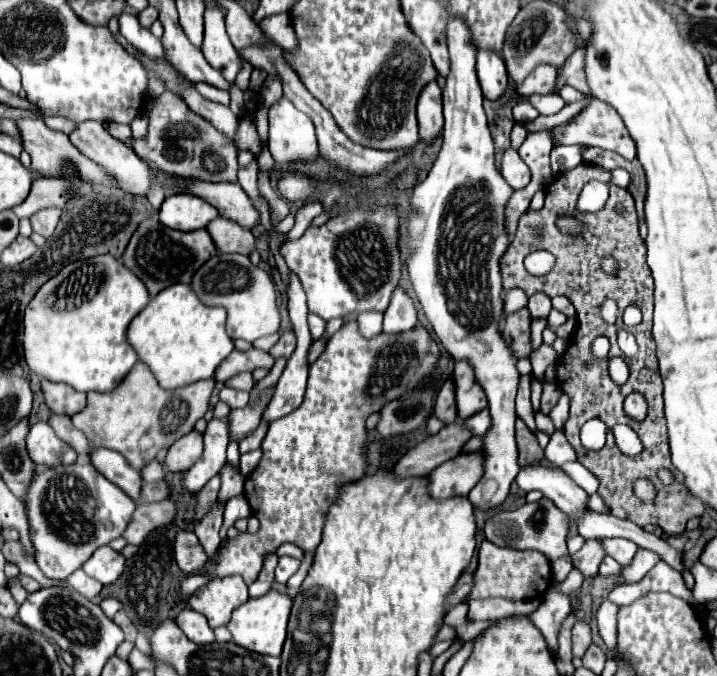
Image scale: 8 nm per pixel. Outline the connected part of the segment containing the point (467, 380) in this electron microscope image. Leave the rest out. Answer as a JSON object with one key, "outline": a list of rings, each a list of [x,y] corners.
{"outline":[[[465,360],[455,362],[453,384],[455,384],[459,420],[467,420],[469,416],[473,416],[473,412],[479,412],[481,408],[487,406],[485,392],[481,384],[475,380],[475,372],[473,372],[473,366],[469,366],[469,362]]]}

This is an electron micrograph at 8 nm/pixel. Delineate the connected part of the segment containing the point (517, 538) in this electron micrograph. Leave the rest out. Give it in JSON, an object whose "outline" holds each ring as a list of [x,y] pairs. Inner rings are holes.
{"outline":[[[541,498],[539,502],[525,504],[513,512],[501,510],[485,520],[485,538],[497,546],[507,546],[515,550],[539,550],[547,556],[549,562],[555,562],[557,558],[567,554],[567,528],[569,528],[569,518],[565,512],[561,512],[551,500]]]}

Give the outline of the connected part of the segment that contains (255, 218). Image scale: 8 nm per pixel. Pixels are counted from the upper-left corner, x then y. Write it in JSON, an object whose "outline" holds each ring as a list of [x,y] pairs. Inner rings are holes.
{"outline":[[[195,180],[195,184],[197,192],[189,194],[213,204],[223,218],[229,218],[249,230],[259,224],[261,214],[239,184],[205,184],[201,180]]]}

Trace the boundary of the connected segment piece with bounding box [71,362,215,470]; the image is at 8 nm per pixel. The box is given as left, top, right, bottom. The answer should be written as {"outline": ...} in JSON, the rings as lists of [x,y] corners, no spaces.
{"outline":[[[137,362],[125,380],[113,392],[89,392],[87,408],[71,420],[87,440],[97,448],[109,448],[125,456],[135,468],[143,468],[161,448],[169,448],[175,440],[189,434],[199,418],[209,410],[209,398],[215,390],[215,380],[199,380],[177,390],[163,390],[149,368]]]}

